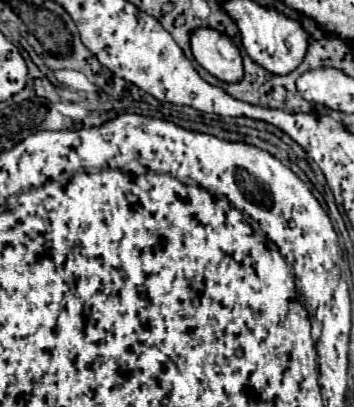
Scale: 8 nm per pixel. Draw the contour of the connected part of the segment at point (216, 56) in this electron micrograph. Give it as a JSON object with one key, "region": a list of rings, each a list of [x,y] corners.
{"region":[[[196,28],[190,36],[190,46],[196,62],[222,82],[238,82],[242,72],[242,56],[232,38],[214,28]]]}

